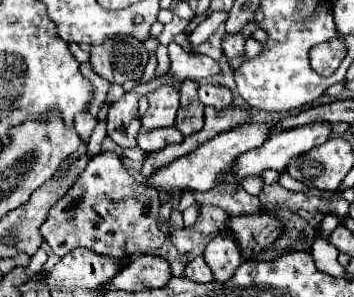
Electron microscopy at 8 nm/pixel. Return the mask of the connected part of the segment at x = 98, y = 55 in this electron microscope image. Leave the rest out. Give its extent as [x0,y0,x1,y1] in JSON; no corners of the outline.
[91,36,149,82]

